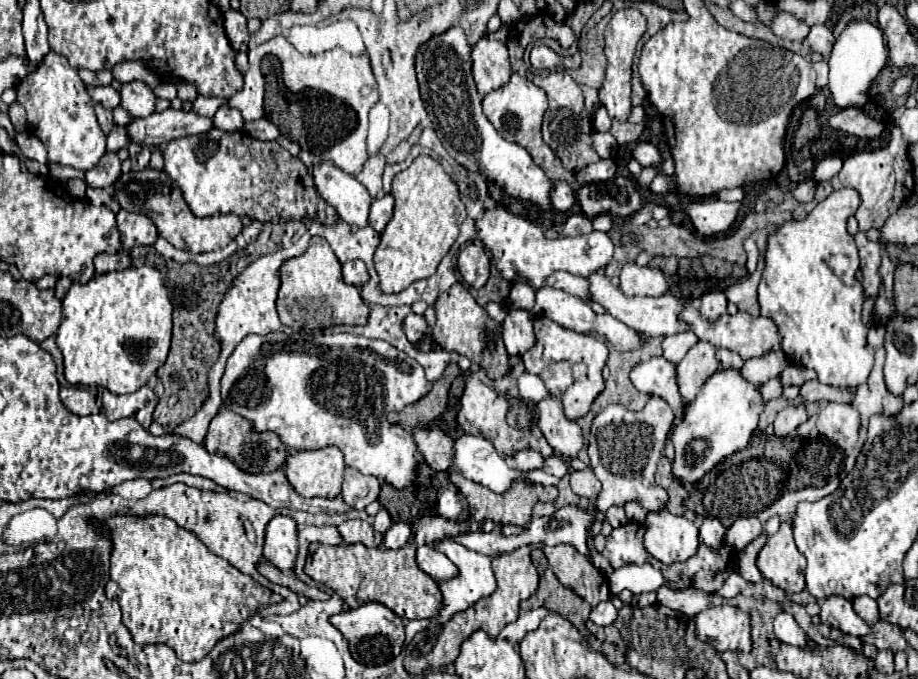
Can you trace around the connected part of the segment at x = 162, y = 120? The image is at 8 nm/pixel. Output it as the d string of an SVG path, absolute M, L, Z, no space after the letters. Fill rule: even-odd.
M167 109L165 113L151 113L145 119L135 119L127 125L131 141L145 147L163 147L173 139L201 135L213 127L211 117L185 109Z

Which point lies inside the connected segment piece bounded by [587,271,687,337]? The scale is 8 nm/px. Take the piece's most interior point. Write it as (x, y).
(654, 316)

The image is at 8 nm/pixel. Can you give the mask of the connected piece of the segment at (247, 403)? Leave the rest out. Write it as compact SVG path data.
M269 333L269 335L247 335L237 347L235 351L229 355L227 359L227 365L225 365L225 373L221 377L221 399L223 399L223 405L225 409L231 409L235 413L239 413L241 417L245 417L247 421L251 421L253 425L253 431L255 433L263 433L263 431L273 431L279 435L279 439L283 441L283 445L287 445L289 451L301 451L301 449L321 449L325 445L335 445L339 447L339 451L343 453L345 457L345 465L349 467L355 467L359 469L363 475L373 475L381 481L387 481L391 483L393 487L397 489L403 489L403 487L409 487L415 479L415 467L417 467L417 447L413 443L413 437L409 431L401 429L399 425L391 425L387 421L387 415L389 411L399 411L415 401L419 401L425 393L429 391L427 387L427 379L425 379L425 373L423 373L423 367L407 357L405 353L401 355L401 351L385 341L379 341L379 339L367 339L363 335L347 335L347 333L339 333L339 335L325 335L325 333L293 333L293 335L285 335L285 333Z

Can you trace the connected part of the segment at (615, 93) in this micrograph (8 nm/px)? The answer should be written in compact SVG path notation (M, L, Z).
M621 9L617 11L607 29L605 29L605 57L607 57L607 71L605 81L599 89L599 99L607 107L609 117L617 121L627 121L631 115L631 67L637 43L641 41L643 33L647 29L647 19L637 9Z

